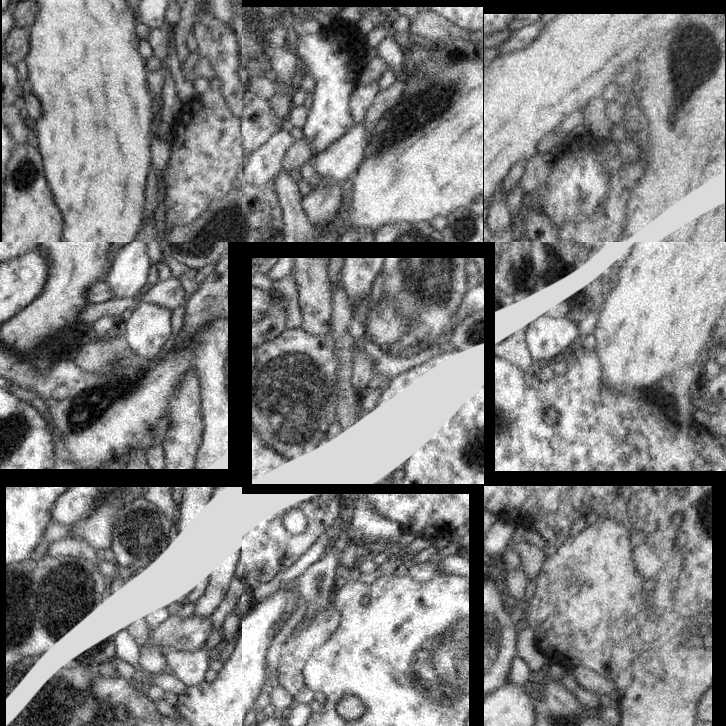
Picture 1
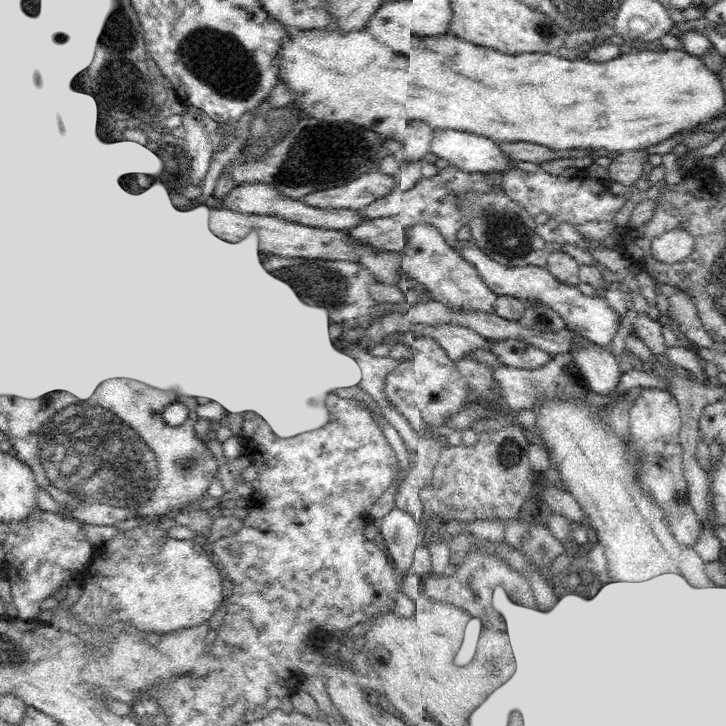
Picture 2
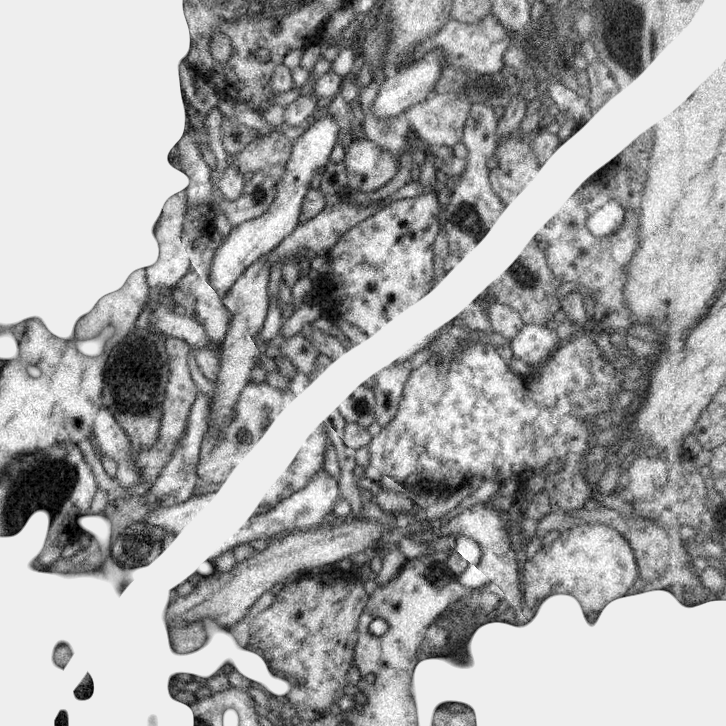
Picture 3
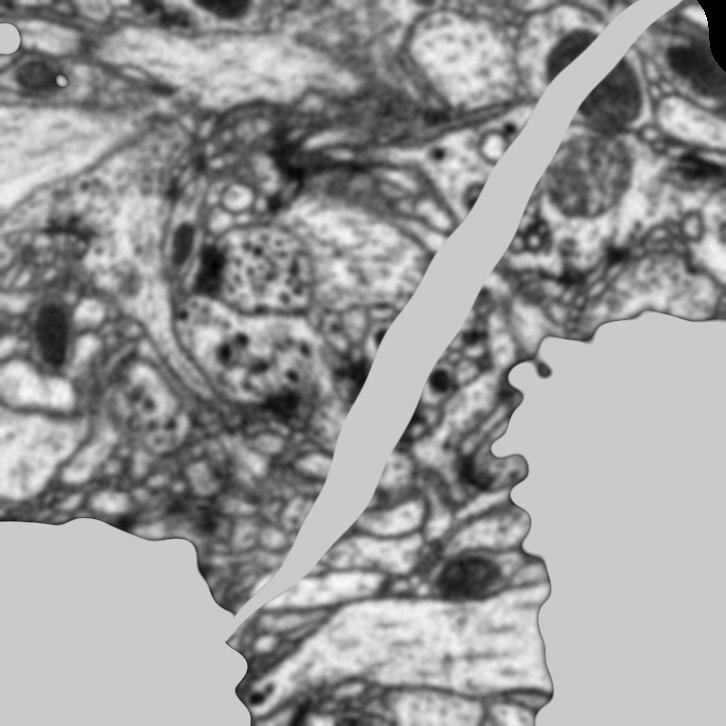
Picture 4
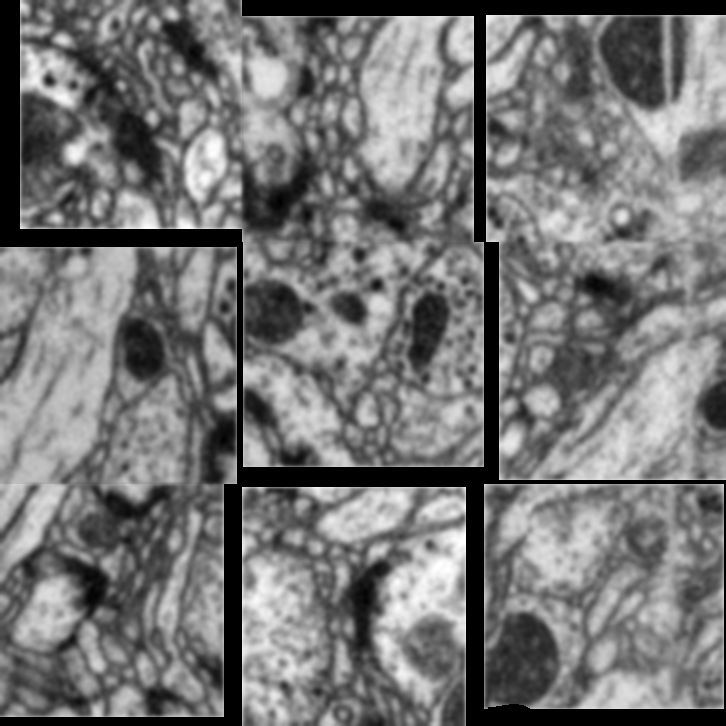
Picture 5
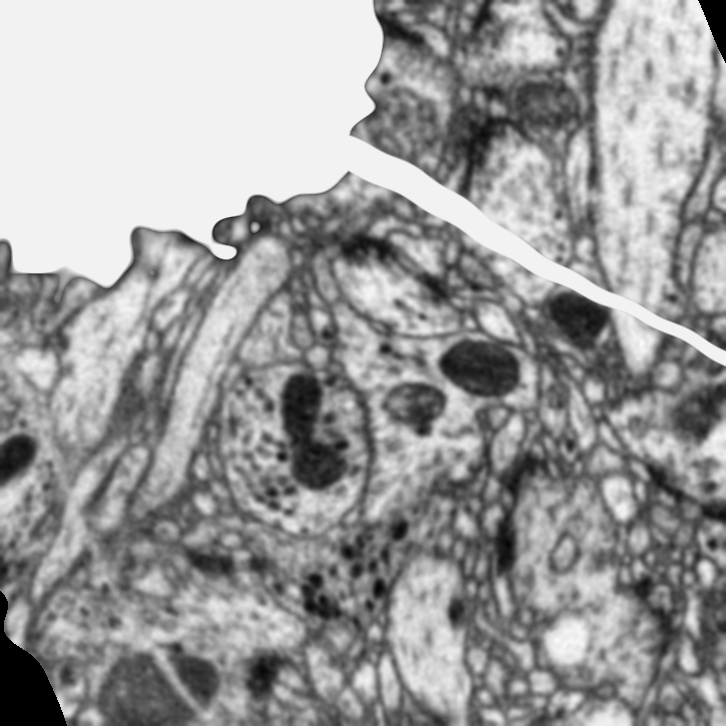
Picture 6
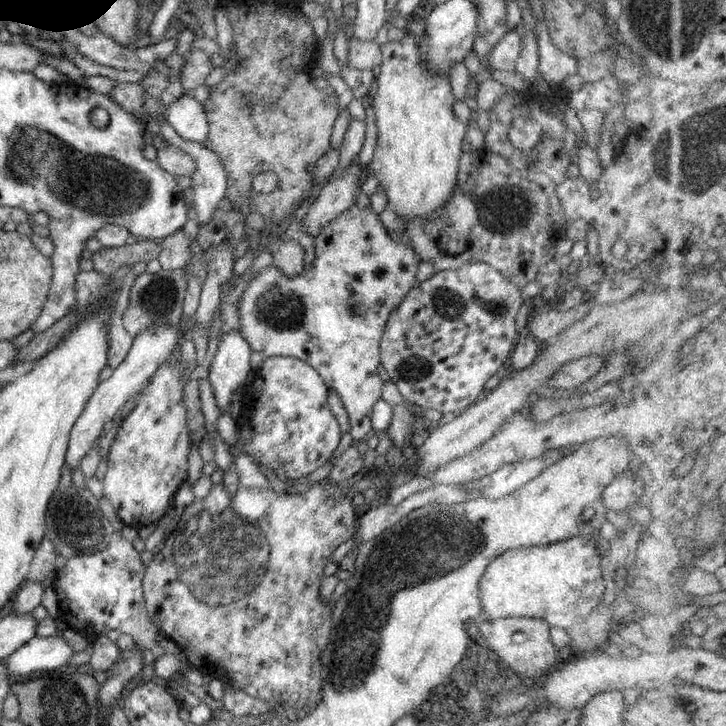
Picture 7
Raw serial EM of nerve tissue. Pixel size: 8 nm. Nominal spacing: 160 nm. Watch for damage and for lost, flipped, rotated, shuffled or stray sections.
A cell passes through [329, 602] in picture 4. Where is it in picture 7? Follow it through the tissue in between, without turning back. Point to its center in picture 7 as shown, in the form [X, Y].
[186, 116]

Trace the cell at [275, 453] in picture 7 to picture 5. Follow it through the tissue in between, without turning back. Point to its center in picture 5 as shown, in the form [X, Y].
[310, 423]

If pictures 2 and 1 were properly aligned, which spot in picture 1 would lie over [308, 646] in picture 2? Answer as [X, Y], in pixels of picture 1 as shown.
[664, 420]

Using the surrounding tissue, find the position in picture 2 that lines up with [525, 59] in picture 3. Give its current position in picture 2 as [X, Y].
[648, 543]

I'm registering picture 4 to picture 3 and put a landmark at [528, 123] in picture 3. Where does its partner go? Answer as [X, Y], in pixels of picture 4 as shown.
[78, 269]

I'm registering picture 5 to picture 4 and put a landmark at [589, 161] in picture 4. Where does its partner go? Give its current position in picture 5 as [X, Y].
[439, 656]

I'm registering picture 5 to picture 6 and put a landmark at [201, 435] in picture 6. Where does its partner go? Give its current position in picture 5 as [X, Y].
[525, 386]

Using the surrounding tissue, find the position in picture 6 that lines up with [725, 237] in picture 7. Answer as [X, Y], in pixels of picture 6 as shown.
[66, 621]

